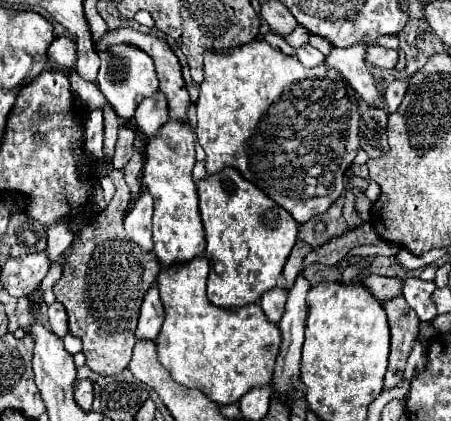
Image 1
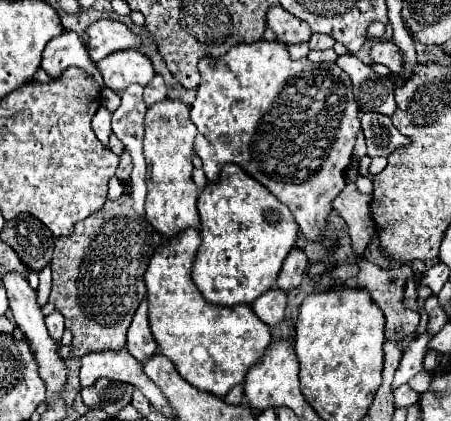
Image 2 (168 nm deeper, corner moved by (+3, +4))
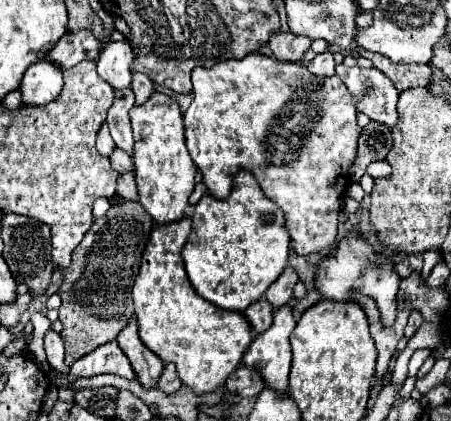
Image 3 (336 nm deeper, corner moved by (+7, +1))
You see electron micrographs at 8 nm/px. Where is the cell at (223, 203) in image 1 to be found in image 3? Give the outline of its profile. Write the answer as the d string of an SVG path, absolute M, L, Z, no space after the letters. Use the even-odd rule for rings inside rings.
M239 170L233 178L231 194L223 200L205 194L195 204L191 220L193 220L193 230L183 248L183 262L191 286L207 302L225 310L243 312L249 304L261 300L265 290L285 270L287 256L289 256L289 242L291 242L289 230L285 230L285 214L281 214L281 208L277 208L277 204L273 204L273 200L265 196L265 192L261 190L259 182L251 172Z

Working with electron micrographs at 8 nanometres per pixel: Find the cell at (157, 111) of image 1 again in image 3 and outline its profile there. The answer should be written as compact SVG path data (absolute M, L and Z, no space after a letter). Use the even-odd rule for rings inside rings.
M133 74L133 86L131 90L137 96L137 104L145 104L149 100L149 96L155 92L155 84L149 80L149 76L145 74Z

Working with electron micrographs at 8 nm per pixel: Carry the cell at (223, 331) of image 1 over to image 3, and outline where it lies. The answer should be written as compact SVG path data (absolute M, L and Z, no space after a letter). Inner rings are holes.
M185 216L179 222L155 226L147 248L143 252L141 268L133 284L133 302L135 302L135 318L139 324L139 336L153 350L163 362L175 362L177 374L185 386L189 386L195 394L209 394L225 386L225 380L239 368L243 354L247 352L249 344L253 342L253 328L245 320L241 312L221 310L211 302L203 300L191 286L187 272L183 268L181 250L191 232L191 218Z

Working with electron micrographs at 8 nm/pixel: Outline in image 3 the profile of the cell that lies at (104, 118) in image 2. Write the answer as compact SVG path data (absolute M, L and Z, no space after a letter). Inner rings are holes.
M103 124L103 126L99 128L95 148L97 148L97 152L99 152L99 154L103 154L103 156L109 156L109 154L113 152L115 142L113 142L113 138L111 138L111 134L109 134L109 126L107 126L107 124Z

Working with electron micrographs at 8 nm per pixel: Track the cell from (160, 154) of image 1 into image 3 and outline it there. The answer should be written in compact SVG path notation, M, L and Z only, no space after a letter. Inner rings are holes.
M153 92L153 96L143 106L135 106L129 116L135 138L133 172L139 188L139 202L157 224L177 222L185 218L187 212L191 212L189 196L195 186L193 178L197 170L185 146L185 128L179 104L167 94Z

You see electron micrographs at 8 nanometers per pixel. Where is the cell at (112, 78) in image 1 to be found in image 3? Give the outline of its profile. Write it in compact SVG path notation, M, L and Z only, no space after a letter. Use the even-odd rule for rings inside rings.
M109 42L109 44L101 50L101 54L99 54L99 58L97 58L97 74L99 74L111 88L115 88L115 90L125 90L125 88L131 88L131 76L133 76L131 66L133 66L133 62L135 62L135 56L133 56L133 50L131 50L131 46L129 46L127 42Z

